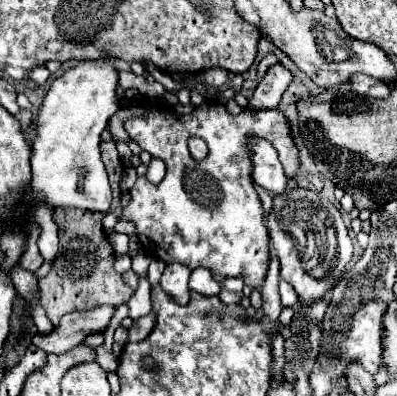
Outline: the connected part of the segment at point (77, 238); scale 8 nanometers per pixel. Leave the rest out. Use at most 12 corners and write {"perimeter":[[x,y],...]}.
{"perimeter":[[56,209],[60,253],[38,281],[60,317],[122,305],[104,213]]}

